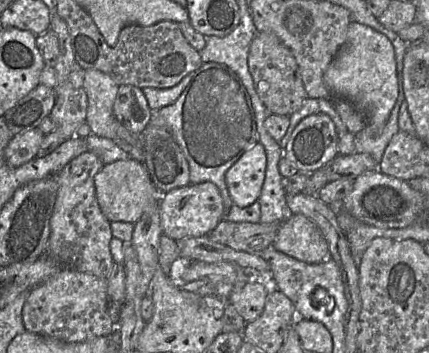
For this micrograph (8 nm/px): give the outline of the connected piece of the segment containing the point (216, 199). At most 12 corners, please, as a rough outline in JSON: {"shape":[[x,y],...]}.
{"shape":[[209,181],[162,194],[163,234],[209,234],[226,215]]}

